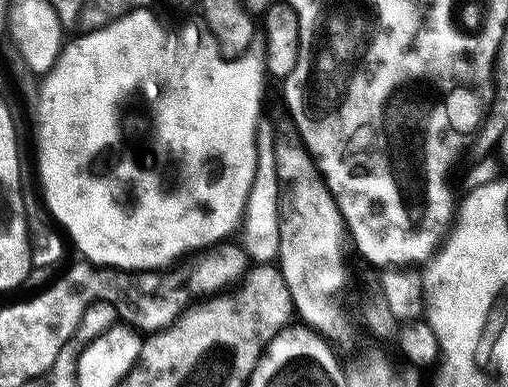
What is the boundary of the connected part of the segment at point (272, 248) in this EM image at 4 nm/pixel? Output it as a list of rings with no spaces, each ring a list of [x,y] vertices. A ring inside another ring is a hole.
[[[268,121],[257,124],[257,160],[255,161],[255,181],[251,185],[251,193],[245,206],[245,218],[239,228],[241,235],[241,247],[244,258],[257,265],[269,265],[277,259],[279,253],[279,224],[281,223],[281,186],[279,185],[279,173],[275,165],[275,141],[278,128],[273,128]]]

